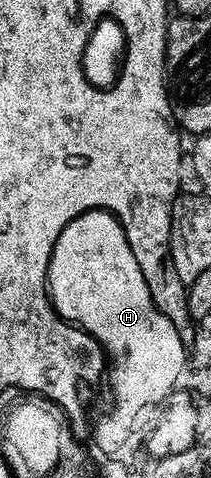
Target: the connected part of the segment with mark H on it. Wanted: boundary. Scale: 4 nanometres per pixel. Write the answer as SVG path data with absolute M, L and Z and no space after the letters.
M86 210L65 224L47 265L47 292L55 313L96 338L109 359L111 407L95 422L94 449L101 455L135 429L143 400L166 394L182 365L179 339L167 320L152 309L149 286L137 268L123 223L108 210Z

